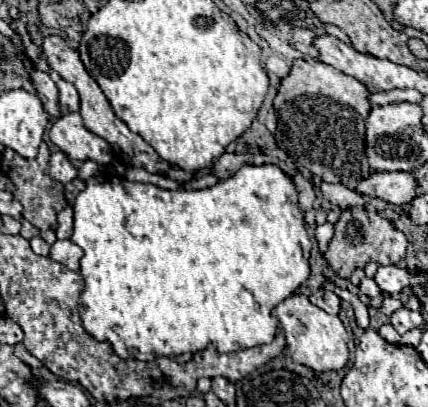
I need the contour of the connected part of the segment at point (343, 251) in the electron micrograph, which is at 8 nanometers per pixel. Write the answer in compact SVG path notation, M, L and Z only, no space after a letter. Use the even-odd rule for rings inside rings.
M349 208L343 210L339 222L335 224L335 236L329 242L325 252L325 260L329 262L331 270L341 278L351 278L353 270L365 266L367 262L375 260L383 266L399 264L407 252L407 236L399 232L389 220L381 218L377 212L369 212L363 208Z

